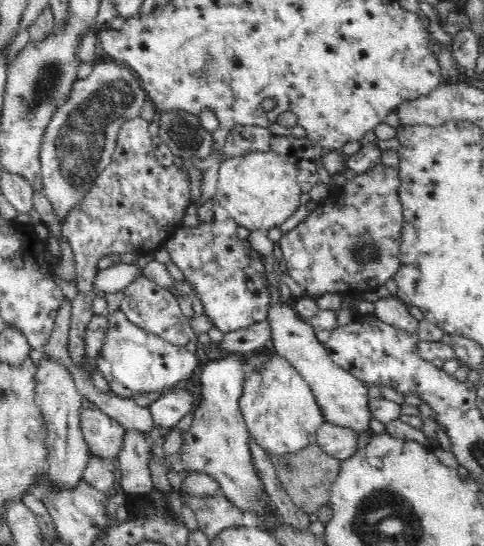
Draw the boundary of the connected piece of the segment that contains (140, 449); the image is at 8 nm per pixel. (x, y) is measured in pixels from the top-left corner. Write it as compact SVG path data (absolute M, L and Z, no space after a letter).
M128 430L126 443L118 458L122 472L120 490L125 495L147 495L153 489L153 480L147 467L152 446L151 437Z

